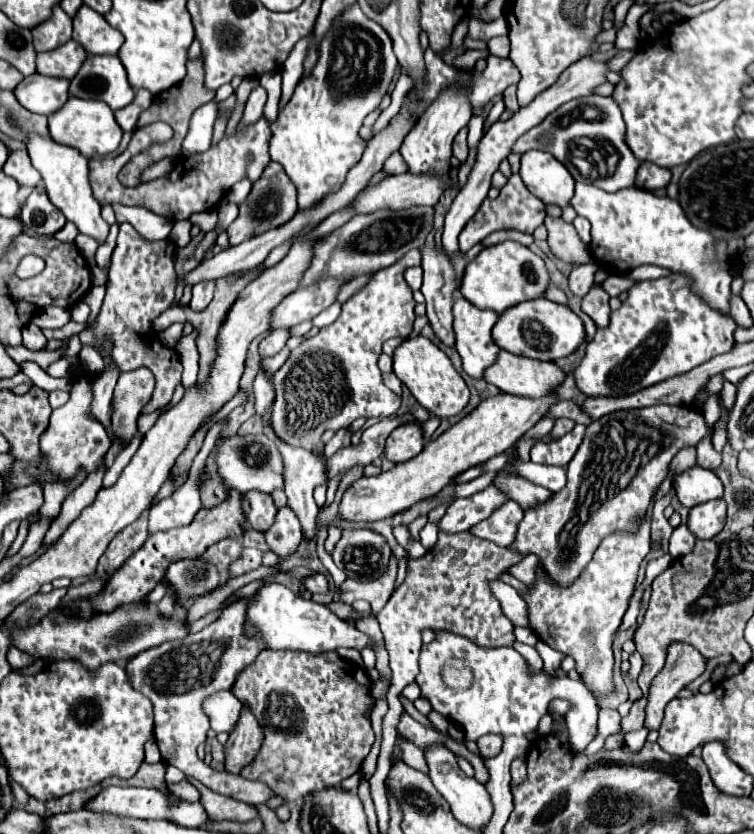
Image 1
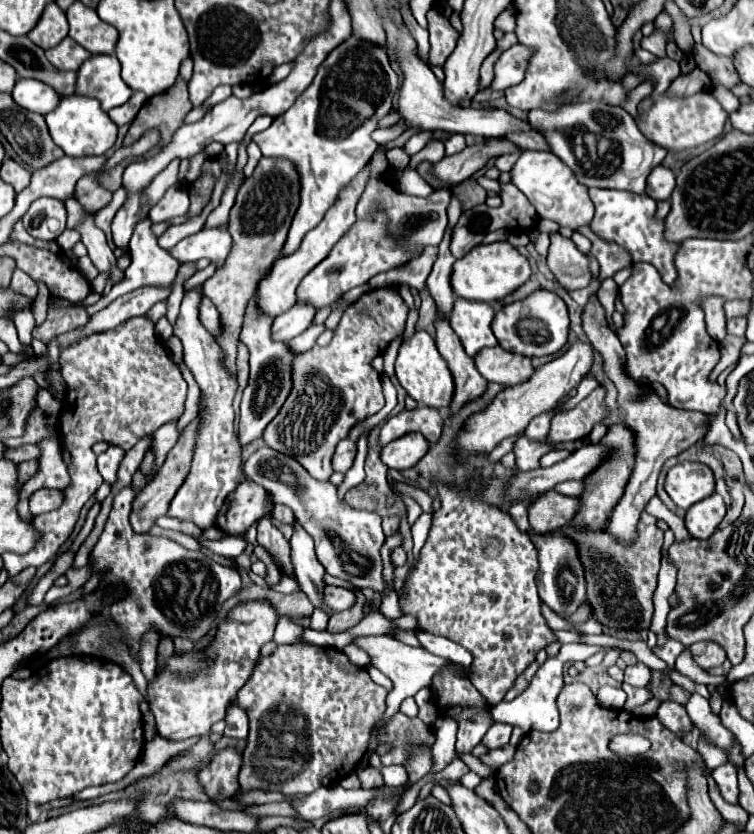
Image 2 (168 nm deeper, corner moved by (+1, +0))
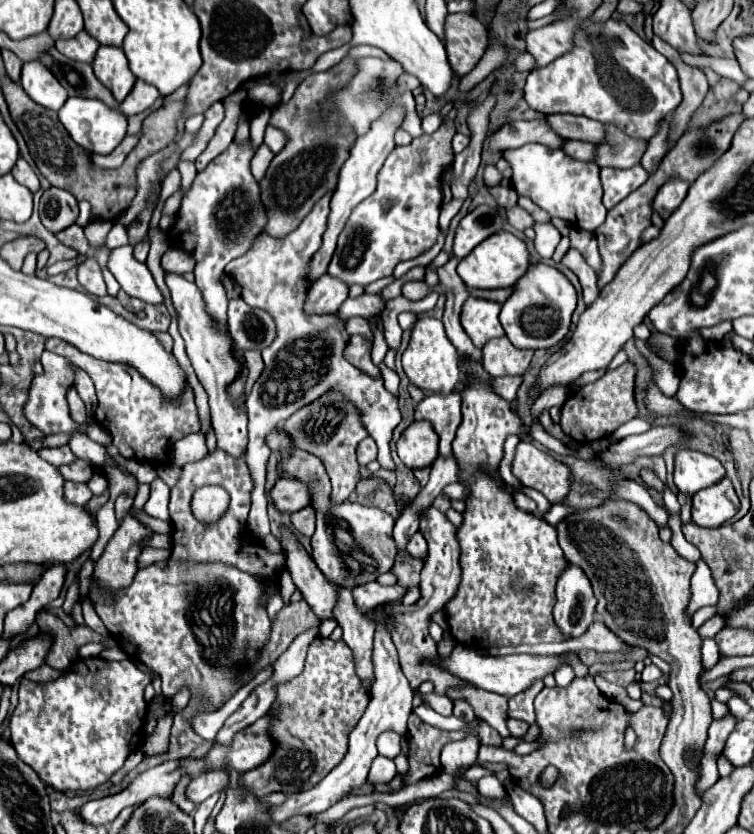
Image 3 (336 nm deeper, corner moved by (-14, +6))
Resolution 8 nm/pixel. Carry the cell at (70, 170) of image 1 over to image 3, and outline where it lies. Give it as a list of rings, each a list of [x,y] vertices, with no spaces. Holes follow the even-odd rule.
[[[132,246],[114,248],[108,256],[108,270],[114,274],[122,290],[134,298],[140,298],[150,304],[160,304],[162,294],[146,268],[146,264],[138,262],[132,254]]]

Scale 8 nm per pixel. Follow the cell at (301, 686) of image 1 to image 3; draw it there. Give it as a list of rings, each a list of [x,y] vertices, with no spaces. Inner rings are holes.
[[[316,638],[308,646],[306,666],[300,676],[276,686],[276,700],[270,710],[270,736],[274,740],[274,752],[270,758],[254,770],[240,774],[240,788],[244,792],[252,792],[252,796],[264,796],[268,792],[300,792],[316,786],[340,760],[344,752],[348,752],[348,734],[358,724],[370,700],[370,692],[364,692],[364,684],[354,670],[352,650],[342,642],[334,642],[332,638]]]

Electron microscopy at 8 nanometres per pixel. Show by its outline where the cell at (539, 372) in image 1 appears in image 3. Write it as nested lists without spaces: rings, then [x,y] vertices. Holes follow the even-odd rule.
[[[506,336],[490,340],[482,350],[482,366],[490,376],[522,376],[532,360],[532,350],[518,350]]]

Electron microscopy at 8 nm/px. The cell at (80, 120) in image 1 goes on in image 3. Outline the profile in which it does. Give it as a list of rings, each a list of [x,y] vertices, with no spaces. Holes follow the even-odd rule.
[[[68,98],[66,104],[58,110],[58,118],[72,136],[76,144],[80,144],[84,150],[94,152],[94,154],[110,154],[126,136],[126,116],[120,110],[108,108],[102,100],[92,100],[92,98]]]

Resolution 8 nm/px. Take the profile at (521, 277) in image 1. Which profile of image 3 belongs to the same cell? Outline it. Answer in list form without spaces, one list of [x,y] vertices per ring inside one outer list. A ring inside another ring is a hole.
[[[500,230],[498,234],[492,234],[480,242],[476,250],[460,260],[458,274],[468,288],[508,288],[526,274],[526,268],[530,268],[530,254],[526,244],[518,236]]]

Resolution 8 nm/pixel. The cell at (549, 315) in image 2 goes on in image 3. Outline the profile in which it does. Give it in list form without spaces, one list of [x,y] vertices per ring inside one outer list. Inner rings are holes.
[[[532,264],[524,280],[516,282],[514,294],[502,304],[500,322],[506,336],[516,348],[552,348],[560,344],[570,332],[572,312],[576,310],[576,290],[570,280],[556,268],[546,264]]]

